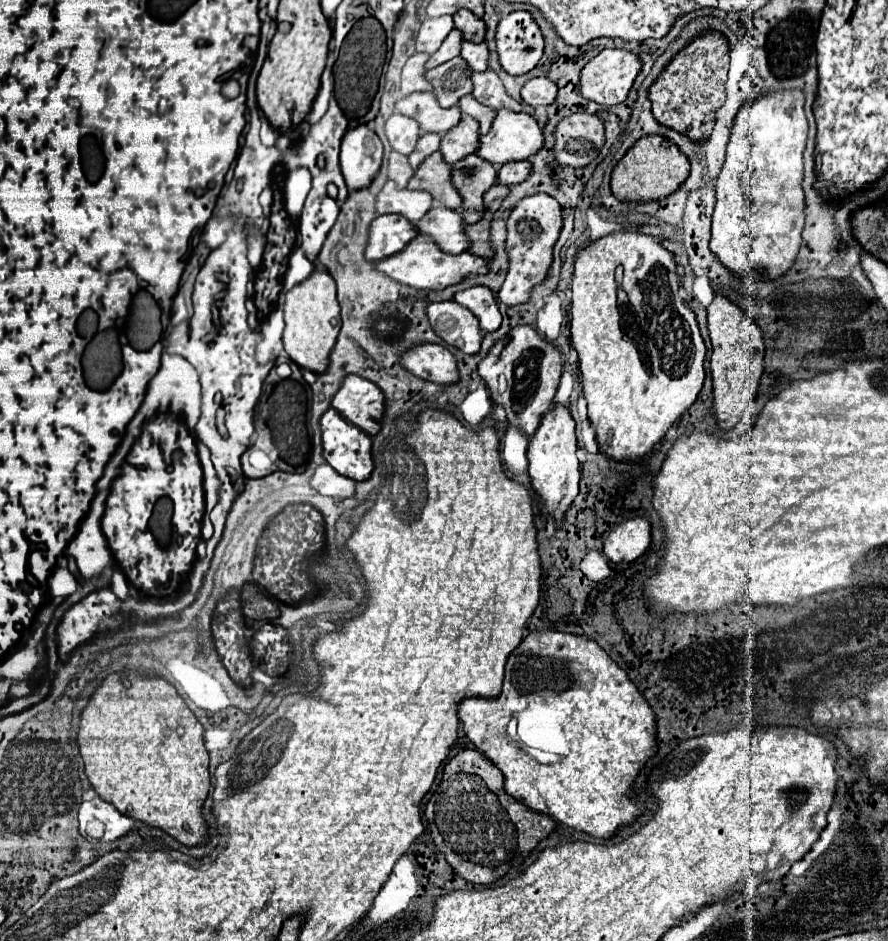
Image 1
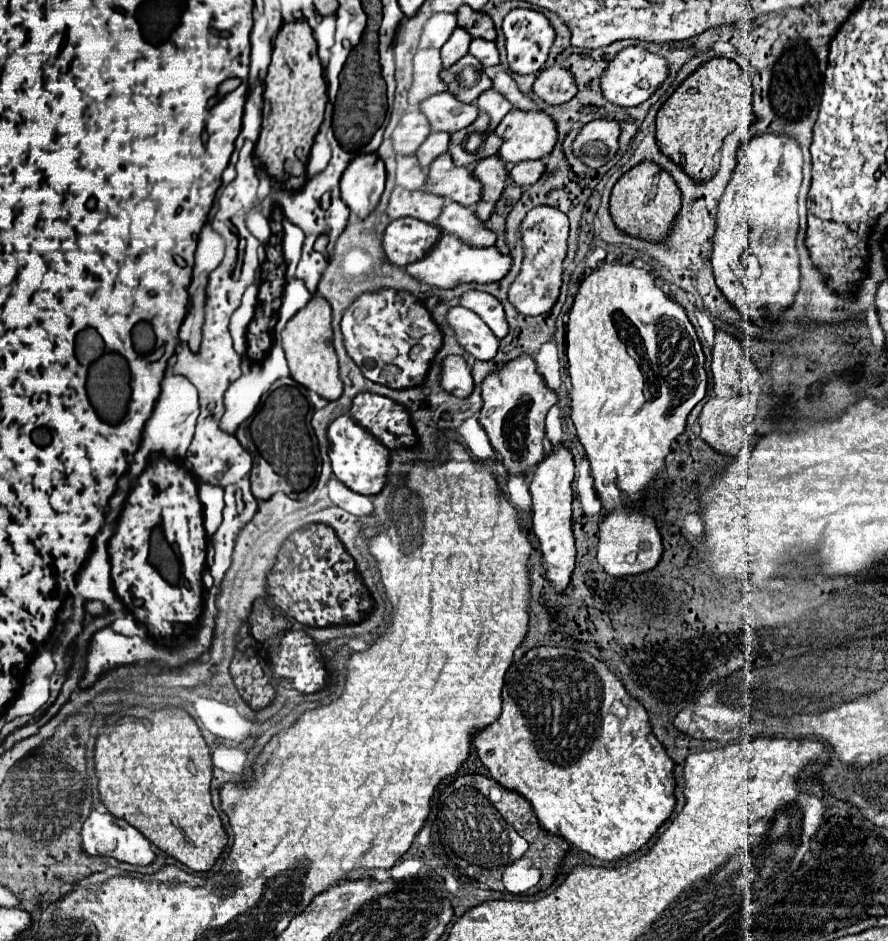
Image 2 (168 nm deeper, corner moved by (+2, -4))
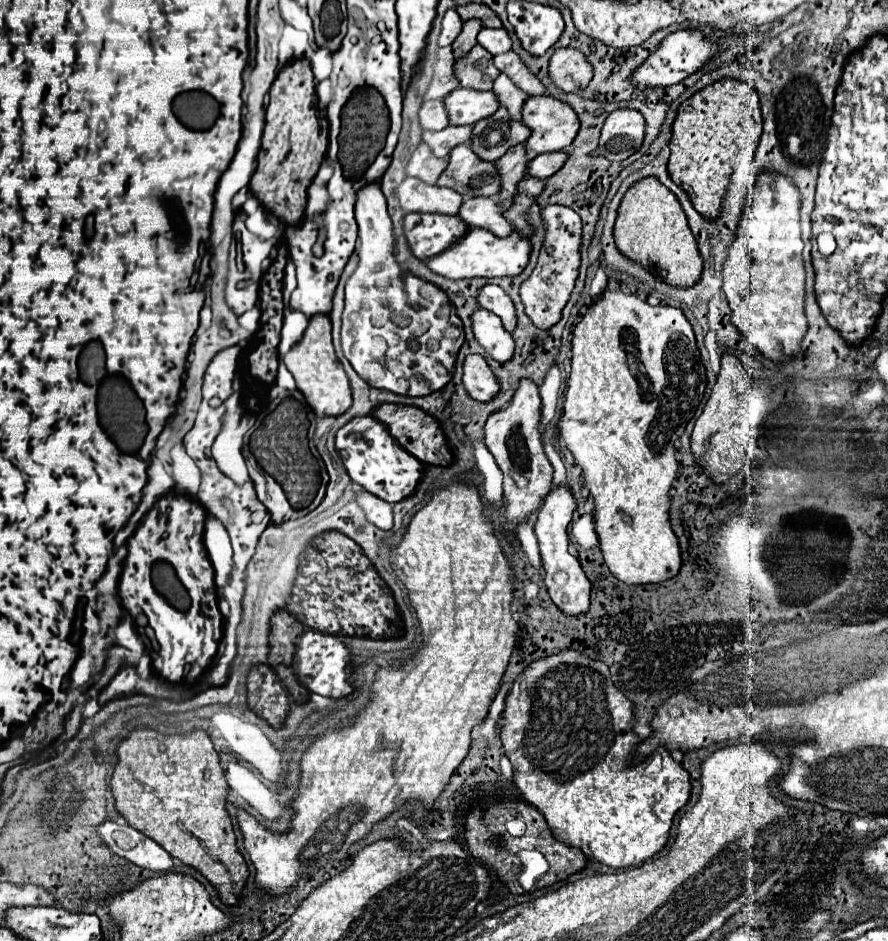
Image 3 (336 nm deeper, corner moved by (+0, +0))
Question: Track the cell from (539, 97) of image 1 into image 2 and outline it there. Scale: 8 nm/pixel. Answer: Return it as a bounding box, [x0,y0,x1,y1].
[534,65,576,105]

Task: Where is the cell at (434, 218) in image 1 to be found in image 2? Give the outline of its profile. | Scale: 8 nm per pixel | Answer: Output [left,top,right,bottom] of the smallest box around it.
[436,203,496,247]

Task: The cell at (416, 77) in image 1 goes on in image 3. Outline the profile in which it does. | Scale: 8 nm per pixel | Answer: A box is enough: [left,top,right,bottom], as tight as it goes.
[424,47,460,101]

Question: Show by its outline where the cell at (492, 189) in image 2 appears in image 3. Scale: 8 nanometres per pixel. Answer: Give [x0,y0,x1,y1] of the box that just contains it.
[494,145,528,211]

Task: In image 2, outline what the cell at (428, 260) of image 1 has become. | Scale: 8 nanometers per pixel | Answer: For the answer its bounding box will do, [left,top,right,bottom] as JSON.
[406,235,512,289]

